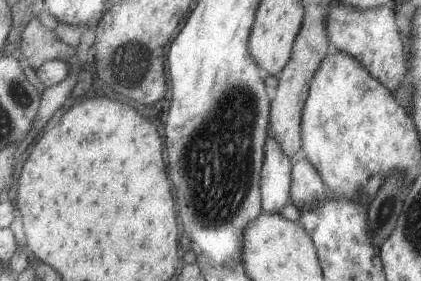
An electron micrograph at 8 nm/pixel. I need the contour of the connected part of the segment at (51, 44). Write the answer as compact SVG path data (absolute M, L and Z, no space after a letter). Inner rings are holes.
M39 16L34 18L25 29L22 36L22 53L25 61L34 71L47 60L60 60L63 62L73 59L76 55L76 47L62 43L53 31L43 27L39 22Z

